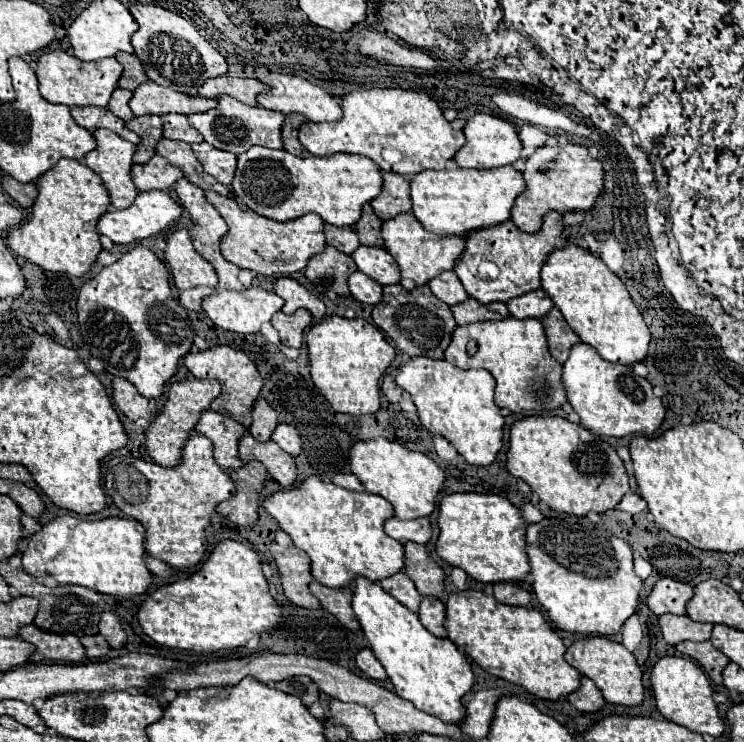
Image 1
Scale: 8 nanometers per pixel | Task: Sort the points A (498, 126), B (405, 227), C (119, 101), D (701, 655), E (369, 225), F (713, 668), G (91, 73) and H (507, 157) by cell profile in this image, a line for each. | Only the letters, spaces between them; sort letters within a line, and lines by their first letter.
A H
B
C
D F
E
G

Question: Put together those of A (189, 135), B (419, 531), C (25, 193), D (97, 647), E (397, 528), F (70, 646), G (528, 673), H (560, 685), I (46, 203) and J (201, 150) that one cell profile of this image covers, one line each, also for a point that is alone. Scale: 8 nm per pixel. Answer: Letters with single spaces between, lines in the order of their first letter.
A
B E
C
D
F
G H
I
J

